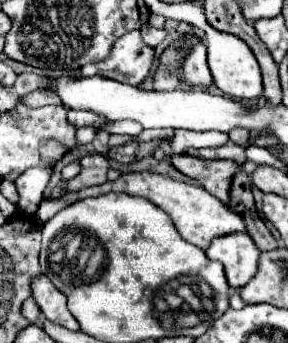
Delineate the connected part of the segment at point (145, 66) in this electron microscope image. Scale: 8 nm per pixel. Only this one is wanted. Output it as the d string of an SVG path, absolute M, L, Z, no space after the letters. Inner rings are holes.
M132 31L116 39L108 59L92 65L84 65L78 77L100 75L128 85L142 85L154 63L154 47L148 47L140 31Z

